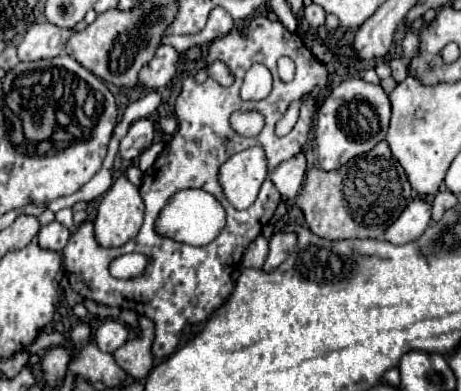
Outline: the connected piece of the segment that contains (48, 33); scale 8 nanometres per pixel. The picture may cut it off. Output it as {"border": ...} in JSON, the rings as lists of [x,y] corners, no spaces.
{"border":[[[36,23],[26,31],[22,43],[18,45],[18,59],[38,61],[38,59],[56,57],[64,49],[64,43],[70,35],[72,31],[54,27],[52,23]]]}

